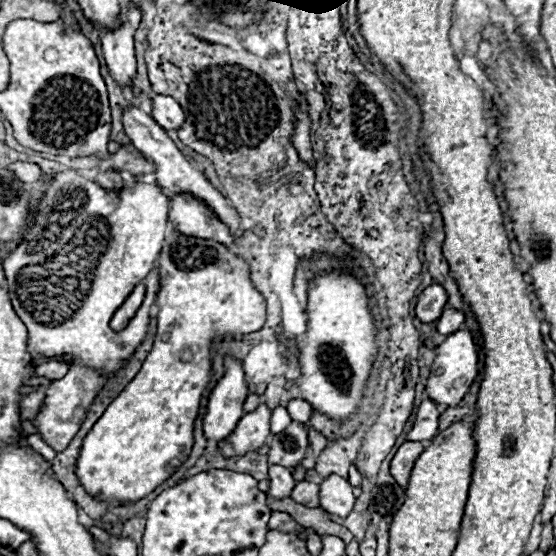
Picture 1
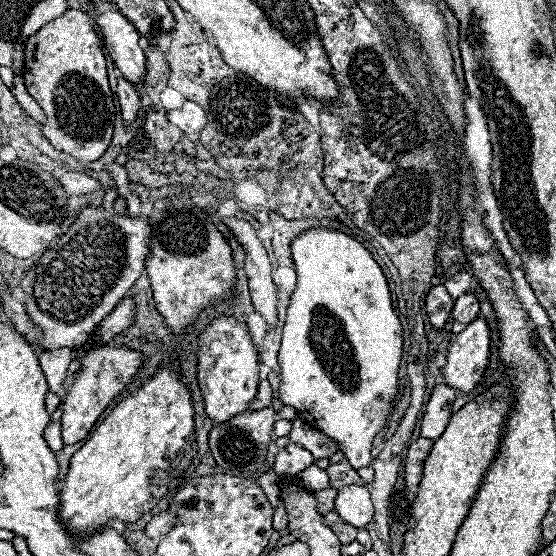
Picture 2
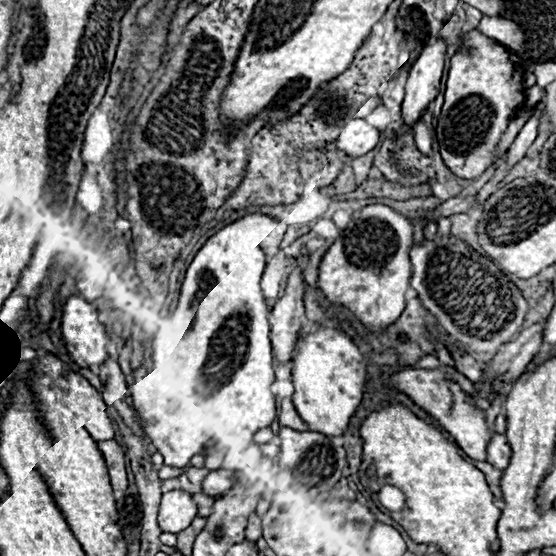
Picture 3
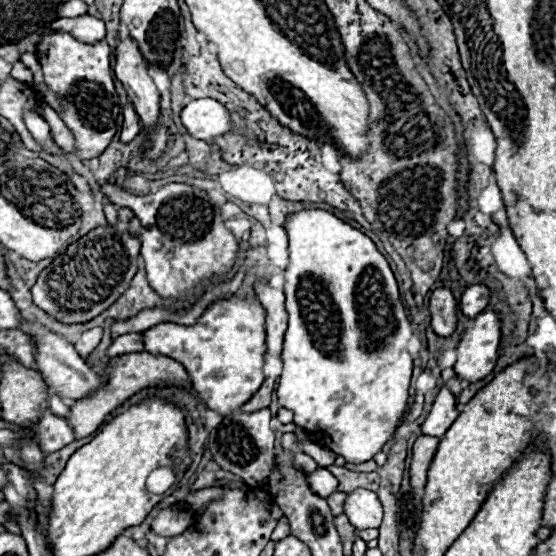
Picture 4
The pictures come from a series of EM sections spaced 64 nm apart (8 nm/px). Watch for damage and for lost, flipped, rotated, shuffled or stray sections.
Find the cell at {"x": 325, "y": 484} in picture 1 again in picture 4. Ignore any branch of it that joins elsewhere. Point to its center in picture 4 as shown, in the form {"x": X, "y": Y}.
{"x": 363, "y": 509}

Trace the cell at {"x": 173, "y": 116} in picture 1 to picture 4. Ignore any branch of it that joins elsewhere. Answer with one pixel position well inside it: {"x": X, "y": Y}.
{"x": 205, "y": 119}

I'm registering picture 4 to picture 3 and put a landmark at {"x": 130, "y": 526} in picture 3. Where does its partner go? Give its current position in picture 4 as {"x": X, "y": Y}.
{"x": 404, "y": 522}

